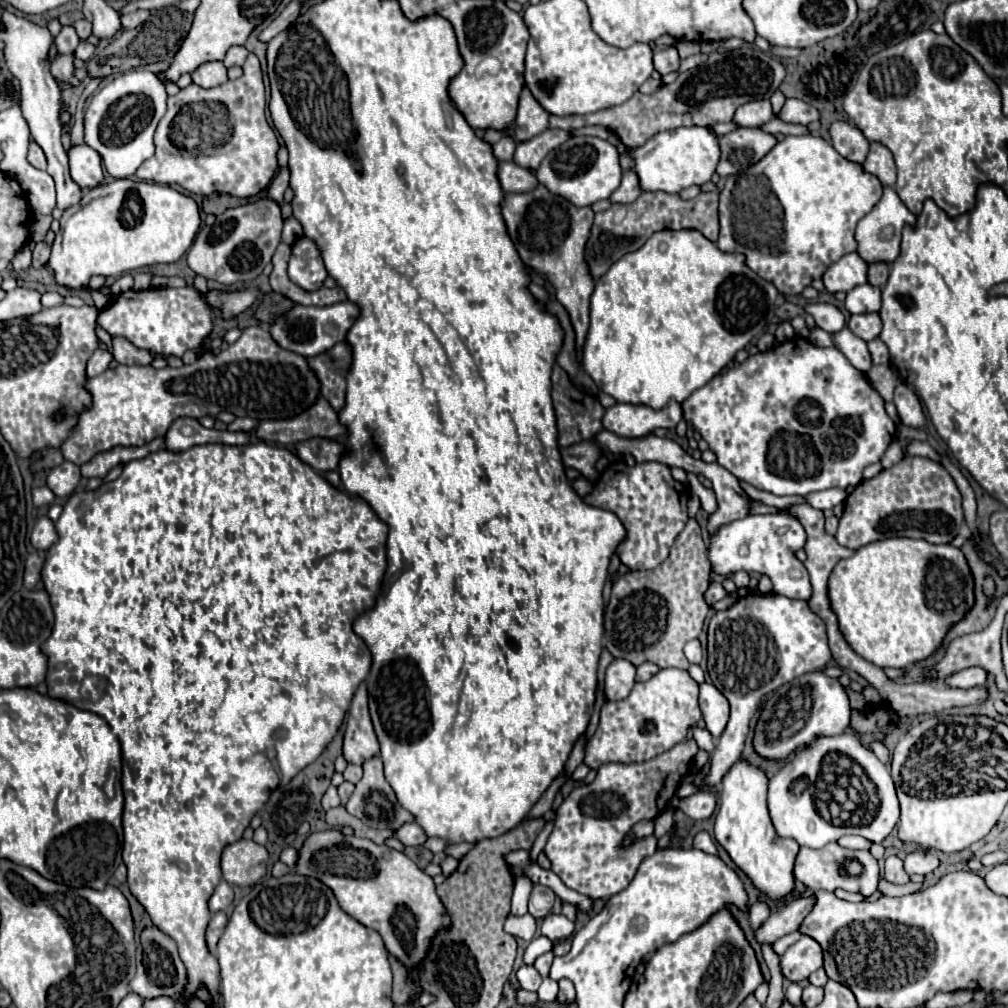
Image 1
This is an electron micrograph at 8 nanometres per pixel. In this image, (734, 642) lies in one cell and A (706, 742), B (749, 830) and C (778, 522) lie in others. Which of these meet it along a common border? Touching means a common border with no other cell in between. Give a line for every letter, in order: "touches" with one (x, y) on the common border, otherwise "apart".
A: touches (715, 746)
B: touches (727, 772)
C: touches (789, 597)

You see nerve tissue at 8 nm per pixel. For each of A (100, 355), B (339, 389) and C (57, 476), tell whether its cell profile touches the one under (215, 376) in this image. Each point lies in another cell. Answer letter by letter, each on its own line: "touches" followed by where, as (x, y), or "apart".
A: touches (99, 374)
B: touches (317, 376)
C: touches (73, 462)

